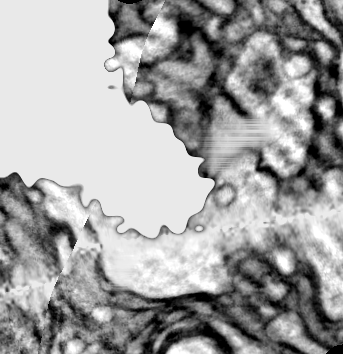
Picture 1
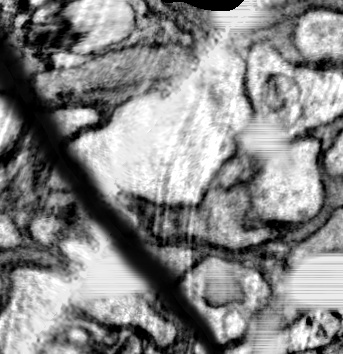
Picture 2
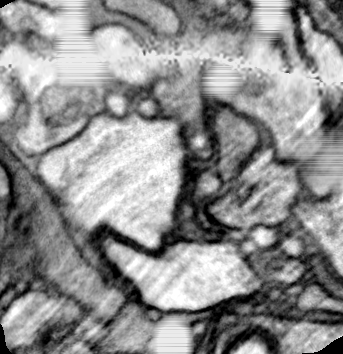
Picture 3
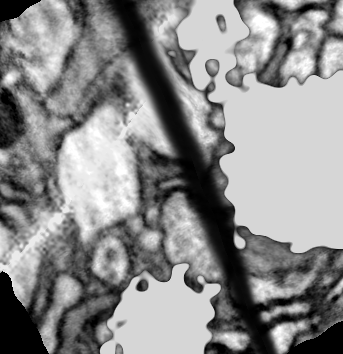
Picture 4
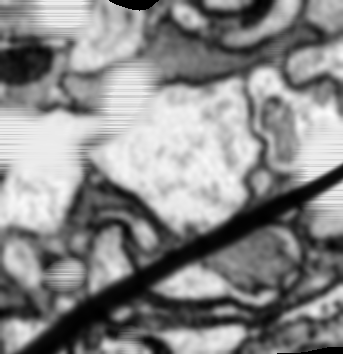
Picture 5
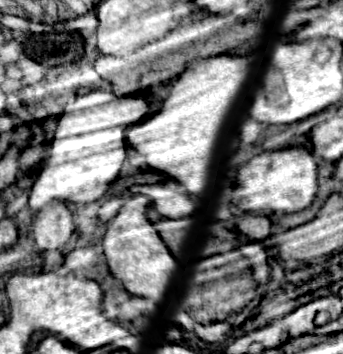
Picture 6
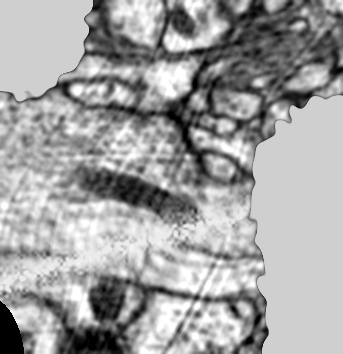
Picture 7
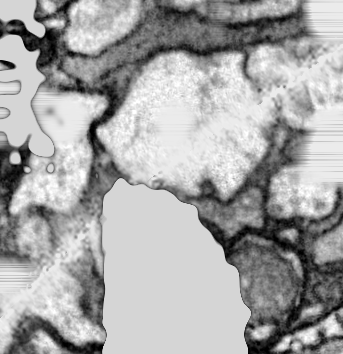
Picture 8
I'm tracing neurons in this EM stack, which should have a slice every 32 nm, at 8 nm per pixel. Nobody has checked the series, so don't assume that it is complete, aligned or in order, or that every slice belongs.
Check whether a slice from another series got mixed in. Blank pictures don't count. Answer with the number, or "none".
7

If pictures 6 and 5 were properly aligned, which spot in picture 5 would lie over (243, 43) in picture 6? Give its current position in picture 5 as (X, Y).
(206, 67)

